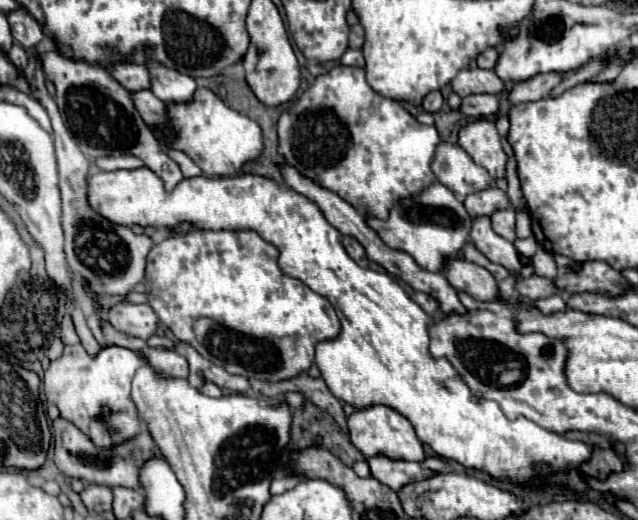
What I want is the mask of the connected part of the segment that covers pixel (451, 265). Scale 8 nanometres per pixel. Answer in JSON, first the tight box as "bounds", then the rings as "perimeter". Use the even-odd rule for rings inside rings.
{"bounds":[442,257,498,301],"perimeter":[[[462,257],[446,259],[442,273],[456,291],[474,297],[476,301],[490,301],[498,293],[496,279],[492,277],[492,273]]]}

